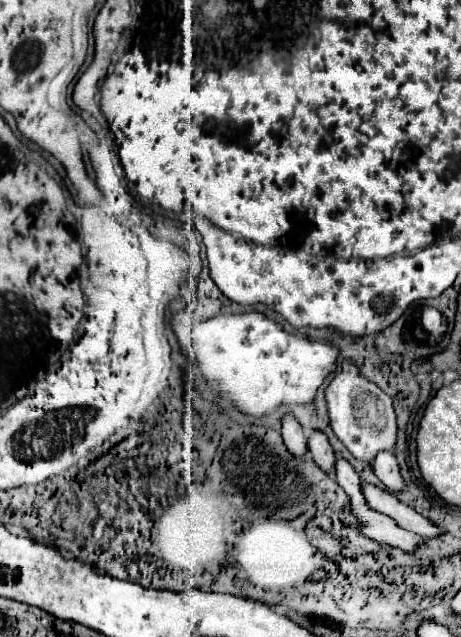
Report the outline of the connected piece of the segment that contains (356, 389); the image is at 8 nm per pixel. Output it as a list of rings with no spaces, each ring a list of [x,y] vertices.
[[[352,360],[342,362],[340,374],[336,374],[336,378],[328,384],[324,394],[334,434],[358,460],[372,462],[380,450],[394,450],[396,414],[392,408],[392,400],[374,382],[362,376],[360,368]]]

